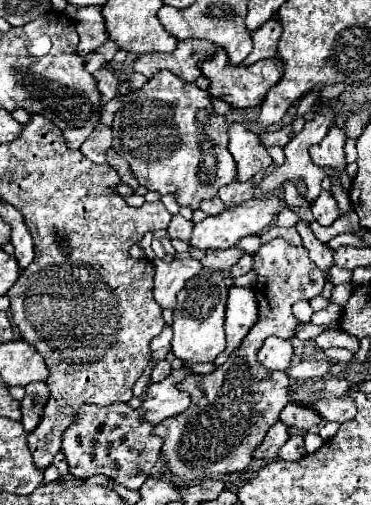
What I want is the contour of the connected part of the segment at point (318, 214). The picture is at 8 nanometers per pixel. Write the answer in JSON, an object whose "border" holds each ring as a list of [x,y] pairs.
{"border":[[[323,191],[323,193],[317,197],[317,201],[313,201],[311,213],[313,213],[313,217],[315,217],[315,221],[317,221],[319,225],[331,225],[331,223],[341,215],[339,205],[337,205],[335,197],[333,197],[329,191]]]}

